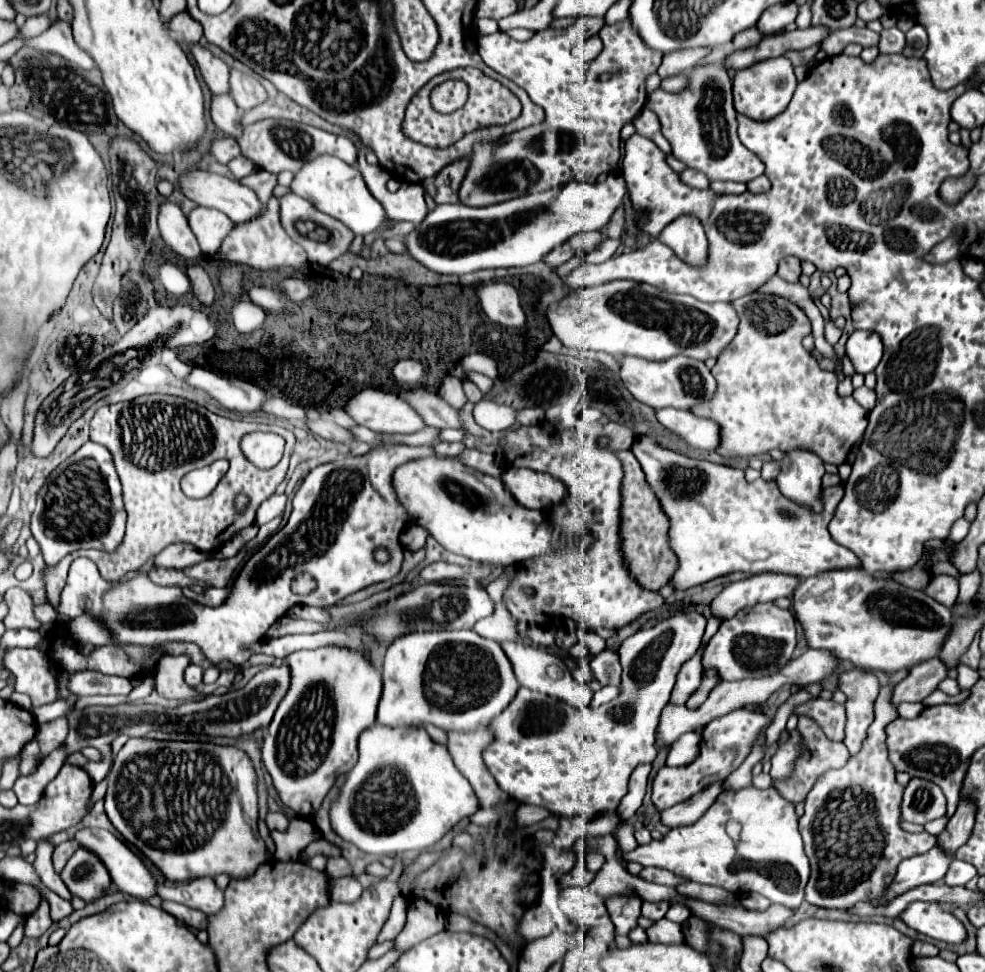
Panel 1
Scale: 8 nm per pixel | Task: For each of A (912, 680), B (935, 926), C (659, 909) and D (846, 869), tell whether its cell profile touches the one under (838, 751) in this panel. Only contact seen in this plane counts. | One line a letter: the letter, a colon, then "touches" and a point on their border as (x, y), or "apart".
A: apart
B: apart
C: apart
D: touches (823, 773)

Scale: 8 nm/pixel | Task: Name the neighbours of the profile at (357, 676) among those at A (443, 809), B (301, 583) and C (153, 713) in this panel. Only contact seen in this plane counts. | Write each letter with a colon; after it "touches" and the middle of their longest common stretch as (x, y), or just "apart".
A: touches (357, 745)
B: apart
C: touches (286, 692)

